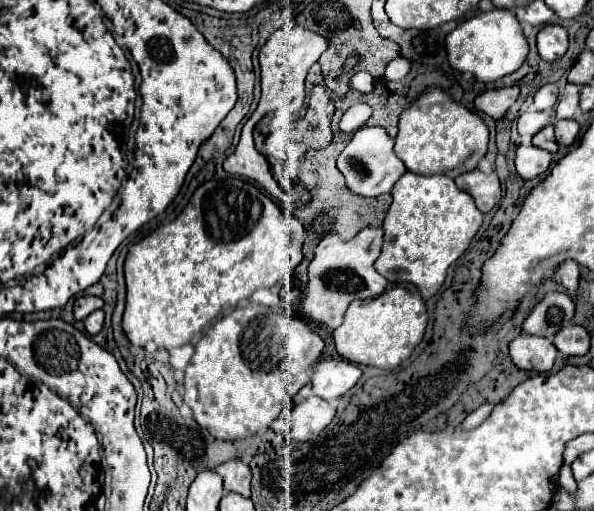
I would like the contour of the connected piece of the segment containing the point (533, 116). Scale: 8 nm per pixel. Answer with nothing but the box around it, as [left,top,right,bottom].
[517,110,551,144]

